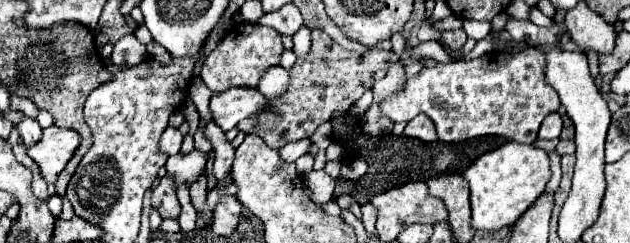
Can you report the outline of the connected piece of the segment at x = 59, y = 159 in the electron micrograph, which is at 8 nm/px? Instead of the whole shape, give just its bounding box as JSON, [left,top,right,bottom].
[27,124,79,182]

